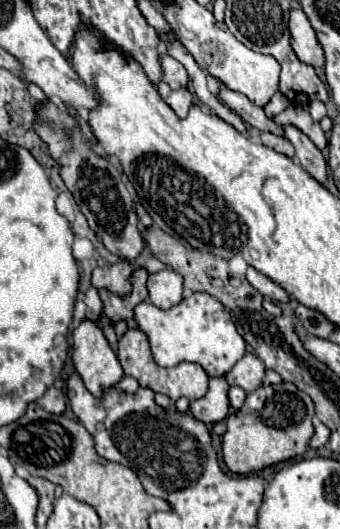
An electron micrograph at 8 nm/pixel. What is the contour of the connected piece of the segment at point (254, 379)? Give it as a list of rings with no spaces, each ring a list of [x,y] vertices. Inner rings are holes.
[[[246,353],[228,373],[226,379],[230,385],[238,385],[242,387],[246,393],[258,389],[262,385],[264,379],[264,363],[254,355],[254,353]]]

